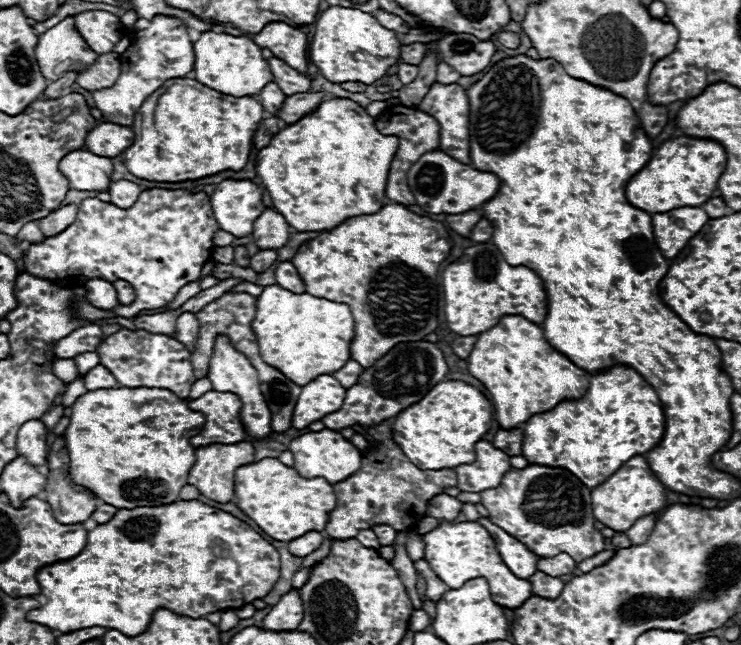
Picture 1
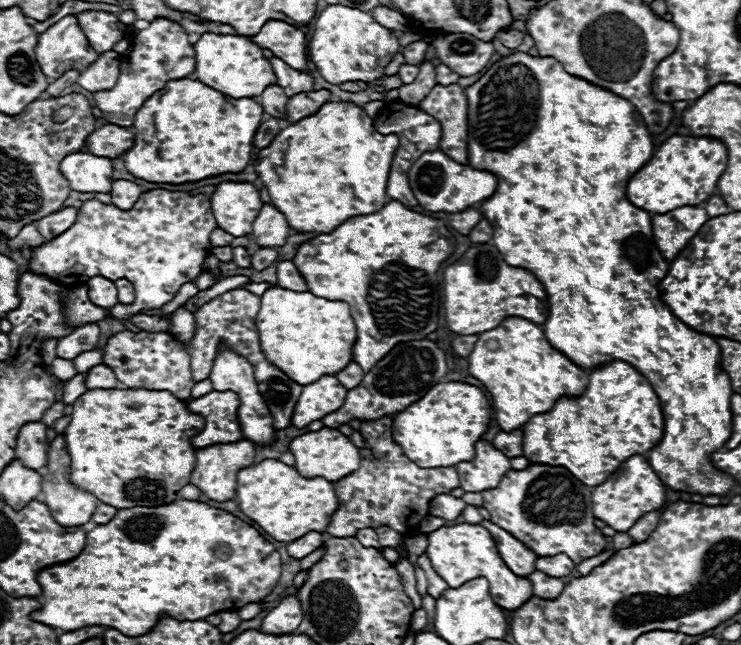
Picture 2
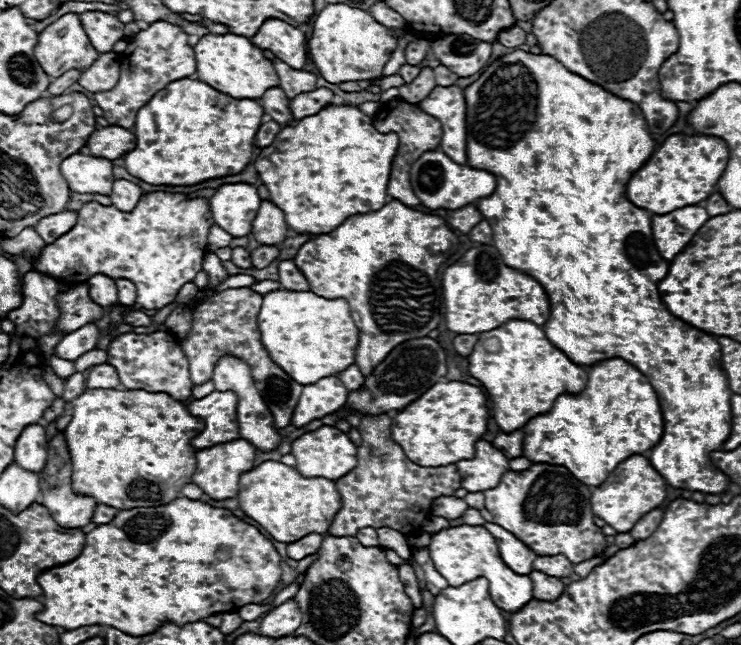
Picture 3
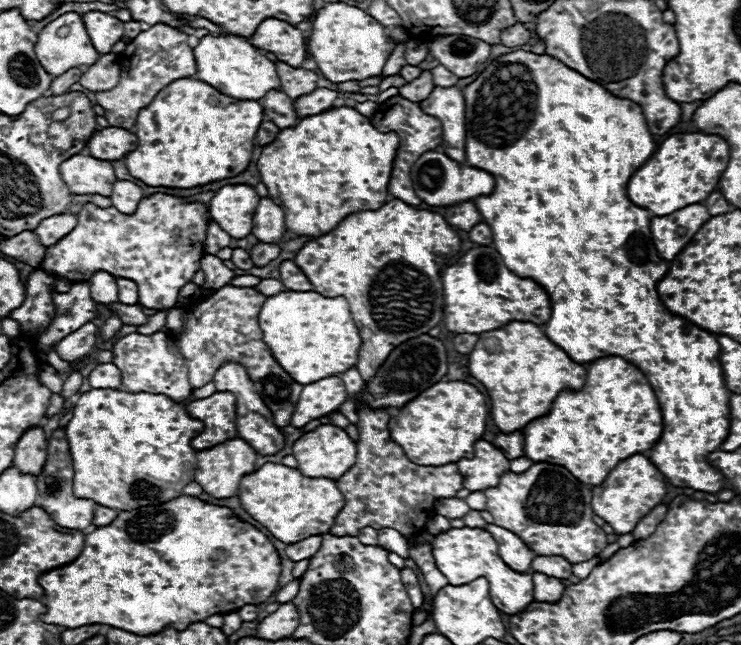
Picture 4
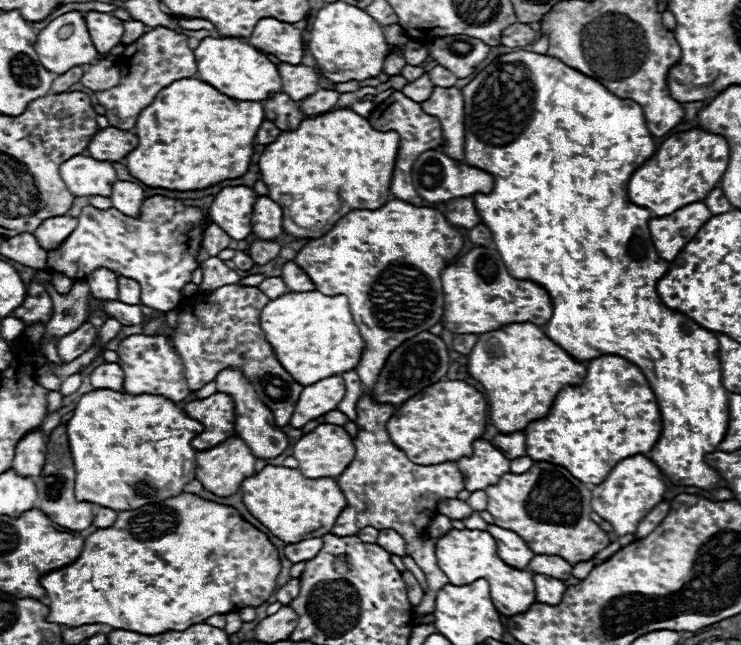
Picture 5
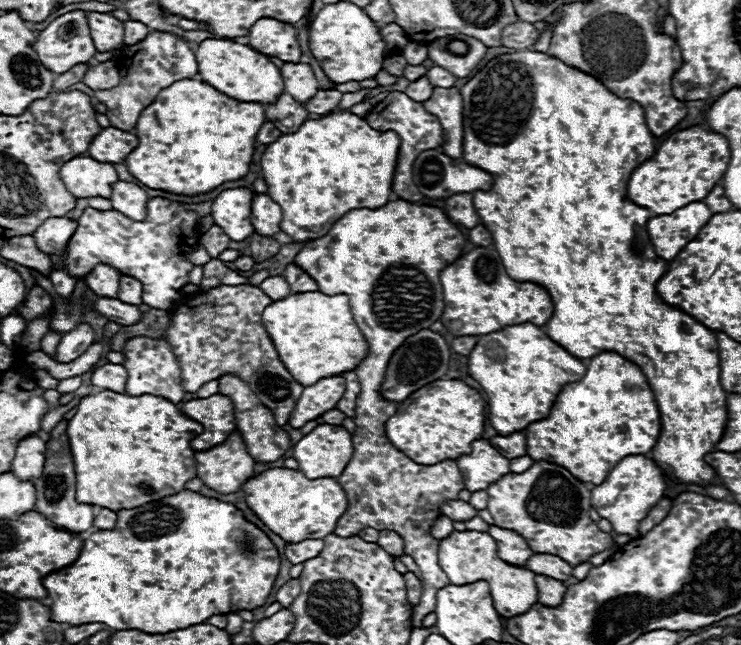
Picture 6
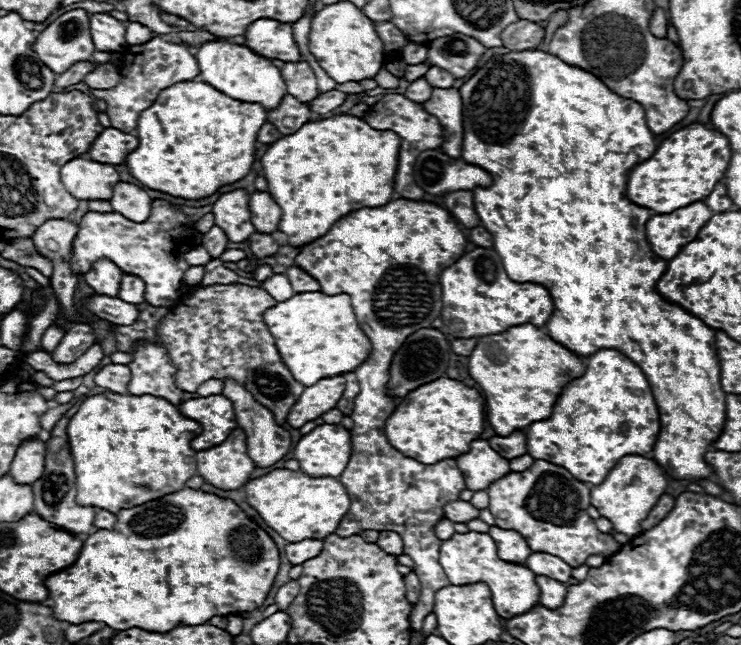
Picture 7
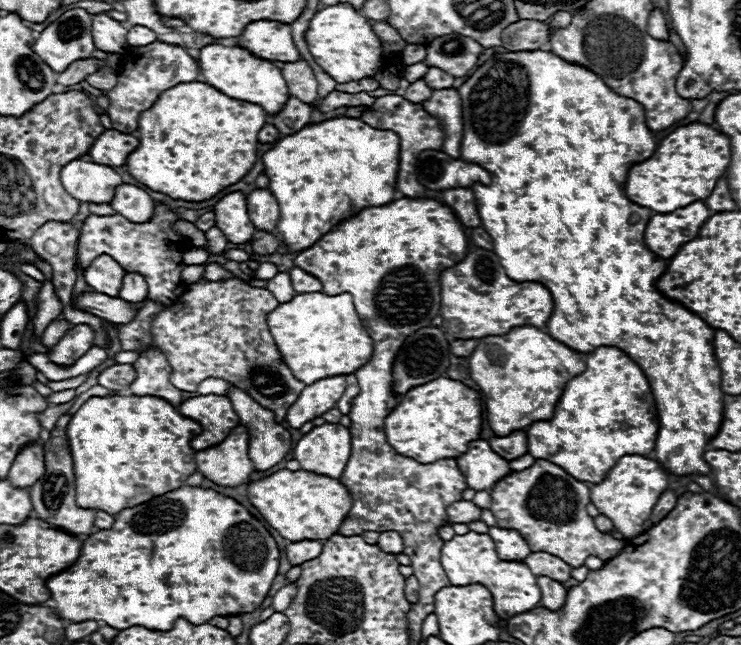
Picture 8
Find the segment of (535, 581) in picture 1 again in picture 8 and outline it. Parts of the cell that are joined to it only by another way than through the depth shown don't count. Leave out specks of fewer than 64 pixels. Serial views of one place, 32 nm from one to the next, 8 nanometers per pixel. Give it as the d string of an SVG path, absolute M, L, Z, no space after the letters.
M538 576L536 582L538 582L540 594L542 594L540 606L544 606L548 610L558 610L558 608L564 606L566 594L568 594L568 590L564 588L564 584L560 584L556 580L550 580L546 576Z

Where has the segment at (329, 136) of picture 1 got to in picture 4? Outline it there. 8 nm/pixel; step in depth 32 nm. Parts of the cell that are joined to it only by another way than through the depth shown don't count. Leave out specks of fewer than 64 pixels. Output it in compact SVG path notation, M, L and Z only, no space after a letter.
M332 106L332 108L328 108L328 110L324 110L324 112L316 114L316 116L306 116L306 118L302 118L294 128L284 128L270 146L264 146L264 150L262 150L262 154L260 154L258 162L256 162L256 168L258 168L258 172L260 172L262 182L266 184L268 192L270 192L270 200L276 202L276 204L284 210L286 228L288 228L290 232L294 232L296 236L314 236L314 238L318 238L318 236L328 234L330 230L334 230L346 216L350 216L350 214L354 214L354 212L378 210L378 208L382 208L382 206L388 202L388 198L390 198L390 196L388 196L388 176L392 174L392 160L396 158L398 142L400 142L400 140L398 140L396 132L388 132L388 134L378 132L378 130L372 126L370 118L368 118L368 116L362 116L358 110L348 108L348 106L342 106L342 108Z

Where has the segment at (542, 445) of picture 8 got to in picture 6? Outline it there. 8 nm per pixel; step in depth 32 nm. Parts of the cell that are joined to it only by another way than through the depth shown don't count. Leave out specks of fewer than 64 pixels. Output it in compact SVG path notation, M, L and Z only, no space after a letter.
M602 352L600 356L586 360L586 374L580 382L572 382L562 388L546 420L538 420L526 426L526 454L532 460L546 460L564 466L580 482L600 484L622 458L648 454L660 436L660 428L658 404L642 370L616 352Z

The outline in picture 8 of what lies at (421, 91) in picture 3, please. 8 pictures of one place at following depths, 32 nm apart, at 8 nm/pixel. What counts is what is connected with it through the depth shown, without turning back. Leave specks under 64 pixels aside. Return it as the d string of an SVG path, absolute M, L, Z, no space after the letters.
M416 80L416 82L412 82L412 84L406 88L404 98L410 100L410 102L414 102L414 104L422 104L424 100L430 98L430 94L432 94L432 88L430 88L424 80Z

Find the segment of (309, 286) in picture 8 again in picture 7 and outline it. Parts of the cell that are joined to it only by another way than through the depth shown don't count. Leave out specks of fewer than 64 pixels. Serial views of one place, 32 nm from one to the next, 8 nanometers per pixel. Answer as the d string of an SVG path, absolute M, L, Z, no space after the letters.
M290 266L286 270L286 276L294 292L318 292L320 290L320 284L298 266Z

